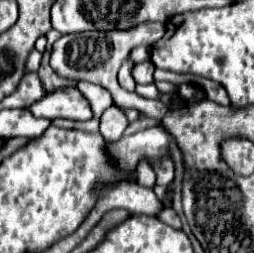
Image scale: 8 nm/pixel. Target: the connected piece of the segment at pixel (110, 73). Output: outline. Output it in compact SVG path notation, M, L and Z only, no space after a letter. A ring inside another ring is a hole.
M145 22L145 24L137 24L129 30L109 30L109 32L81 32L81 34L67 34L61 36L55 44L53 44L53 52L51 52L51 68L69 80L87 80L87 82L95 82L103 88L107 88L113 96L113 102L123 106L123 108L135 108L141 114L161 120L167 112L167 108L159 102L159 100L147 100L143 96L137 96L133 92L127 92L119 86L117 82L117 72L121 68L121 64L127 60L129 52L135 46L151 46L155 40L159 40L163 36L163 24L159 22Z

